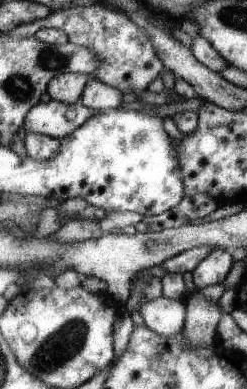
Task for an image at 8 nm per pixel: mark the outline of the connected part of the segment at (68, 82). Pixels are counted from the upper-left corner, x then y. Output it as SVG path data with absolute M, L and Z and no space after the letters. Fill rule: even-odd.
M69 72L54 78L48 85L48 93L53 100L64 104L76 104L81 101L87 83L88 75Z

